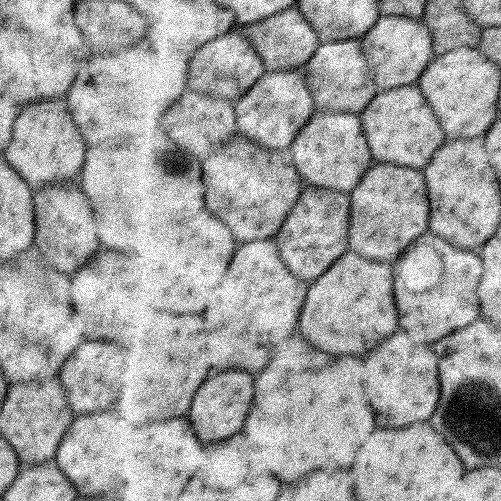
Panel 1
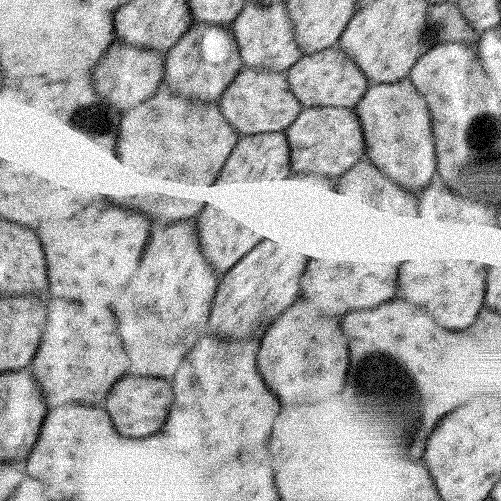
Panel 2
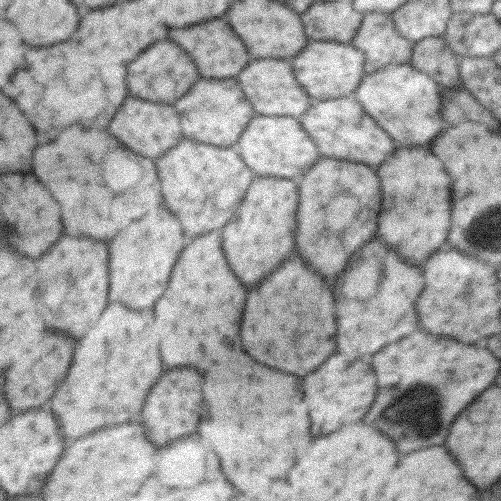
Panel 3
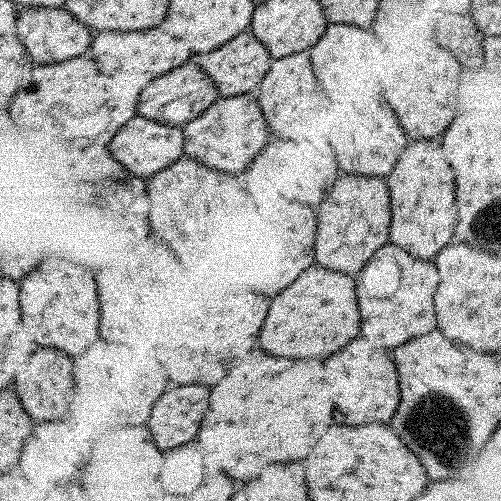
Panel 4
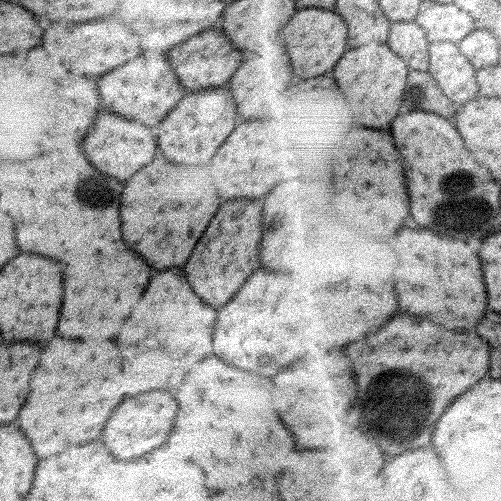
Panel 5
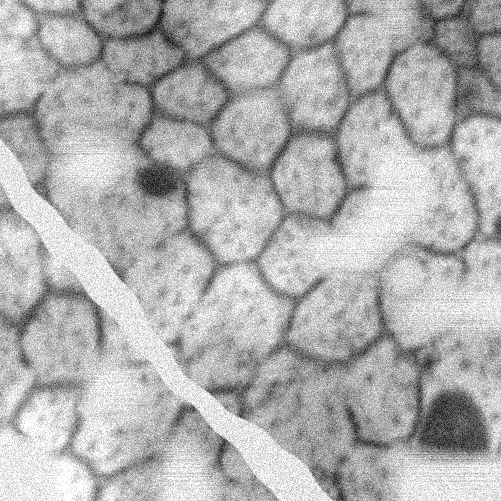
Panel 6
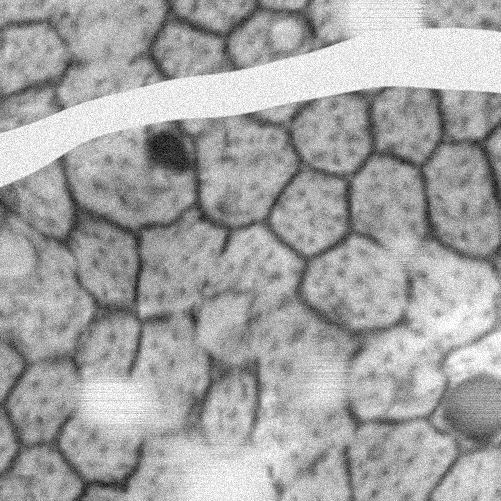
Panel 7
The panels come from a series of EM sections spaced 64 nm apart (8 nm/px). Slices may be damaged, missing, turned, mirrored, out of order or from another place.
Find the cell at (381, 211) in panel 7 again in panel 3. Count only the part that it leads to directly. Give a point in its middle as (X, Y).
(335, 175)

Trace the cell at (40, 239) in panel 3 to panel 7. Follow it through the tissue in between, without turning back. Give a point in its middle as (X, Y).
(25, 117)

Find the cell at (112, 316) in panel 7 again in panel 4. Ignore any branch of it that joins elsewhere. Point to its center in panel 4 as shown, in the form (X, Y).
(46, 386)

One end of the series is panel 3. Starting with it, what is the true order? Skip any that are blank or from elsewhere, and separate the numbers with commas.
3, 4, 1, 6, 5, 2, 7

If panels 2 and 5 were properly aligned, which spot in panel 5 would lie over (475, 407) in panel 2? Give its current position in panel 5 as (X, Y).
(484, 389)

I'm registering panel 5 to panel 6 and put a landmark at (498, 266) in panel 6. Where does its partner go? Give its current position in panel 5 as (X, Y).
(434, 264)

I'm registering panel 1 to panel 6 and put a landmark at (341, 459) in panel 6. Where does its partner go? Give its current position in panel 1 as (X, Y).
(358, 447)

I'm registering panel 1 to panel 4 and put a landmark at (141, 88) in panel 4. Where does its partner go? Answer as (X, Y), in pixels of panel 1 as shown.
(188, 62)

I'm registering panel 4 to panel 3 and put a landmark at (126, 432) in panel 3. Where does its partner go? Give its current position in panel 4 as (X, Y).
(137, 436)

